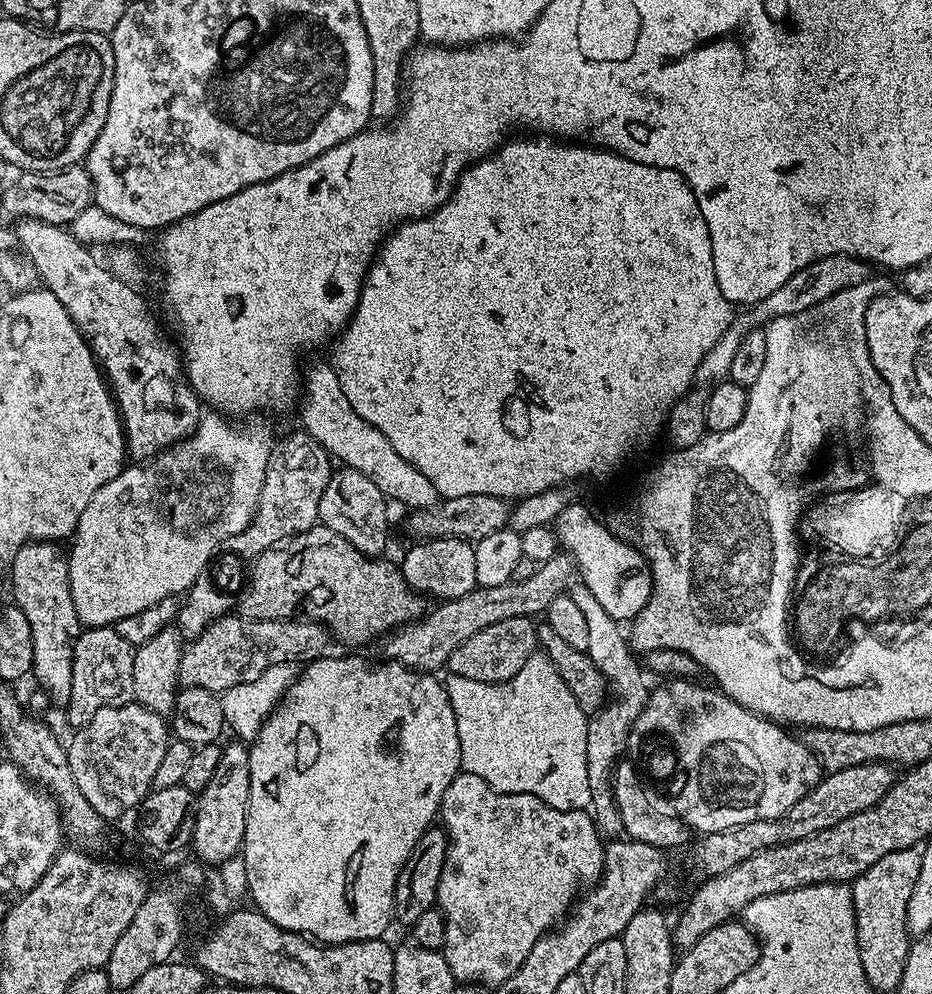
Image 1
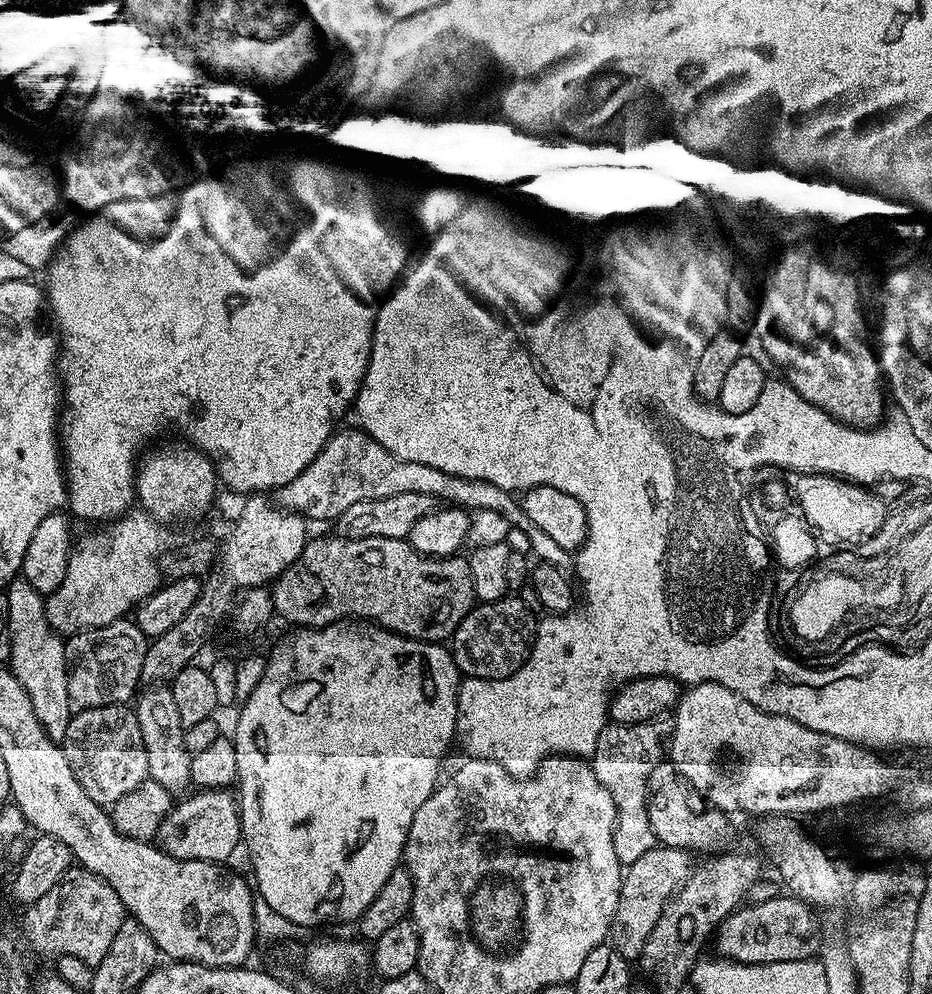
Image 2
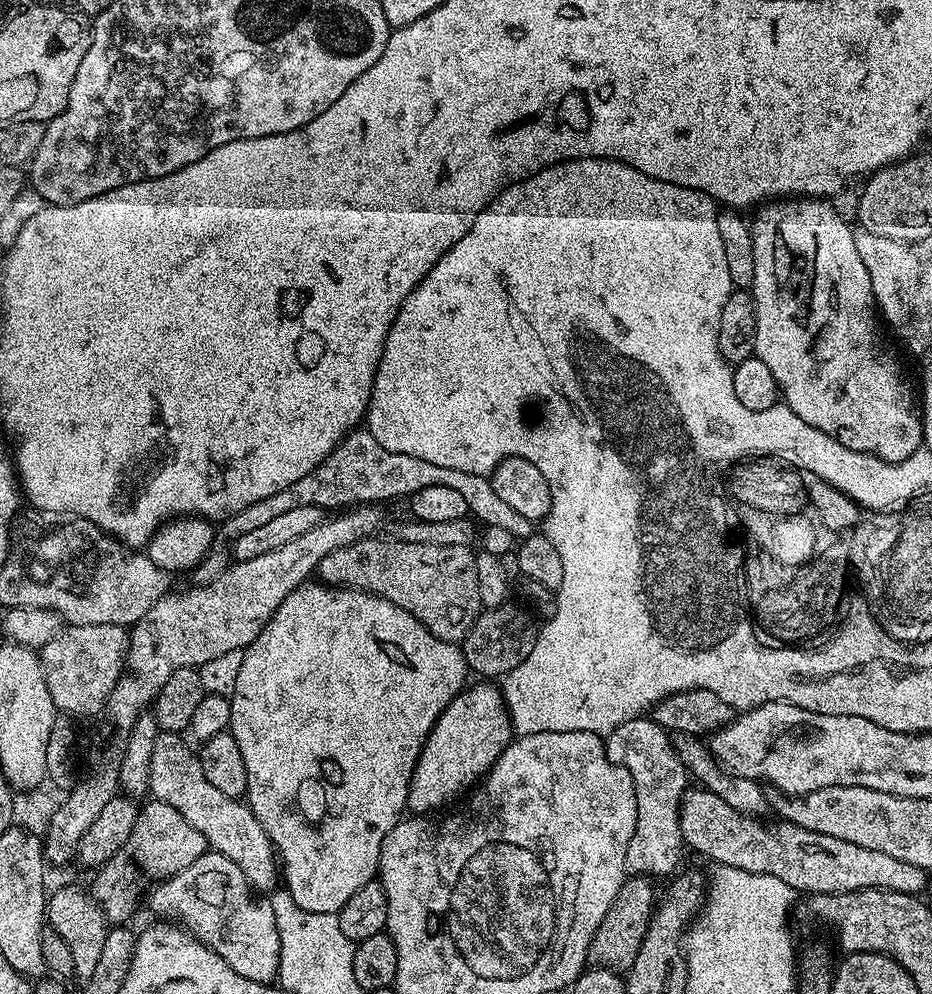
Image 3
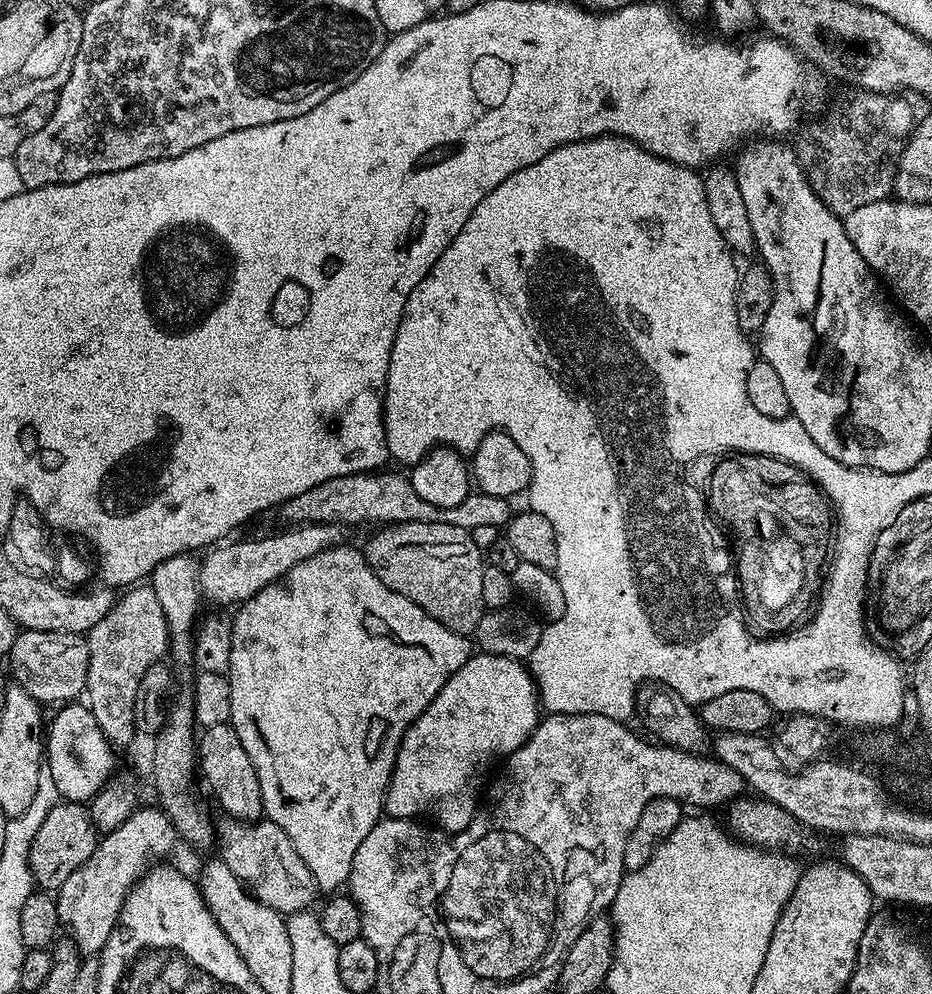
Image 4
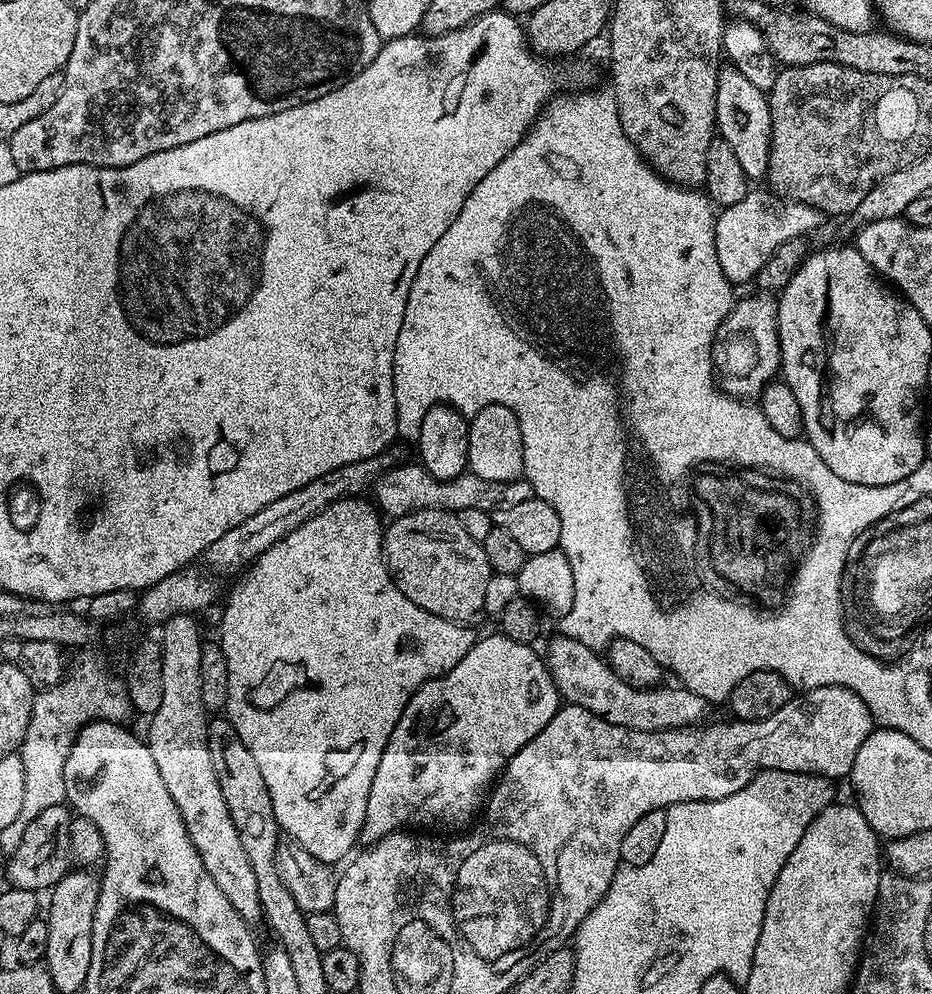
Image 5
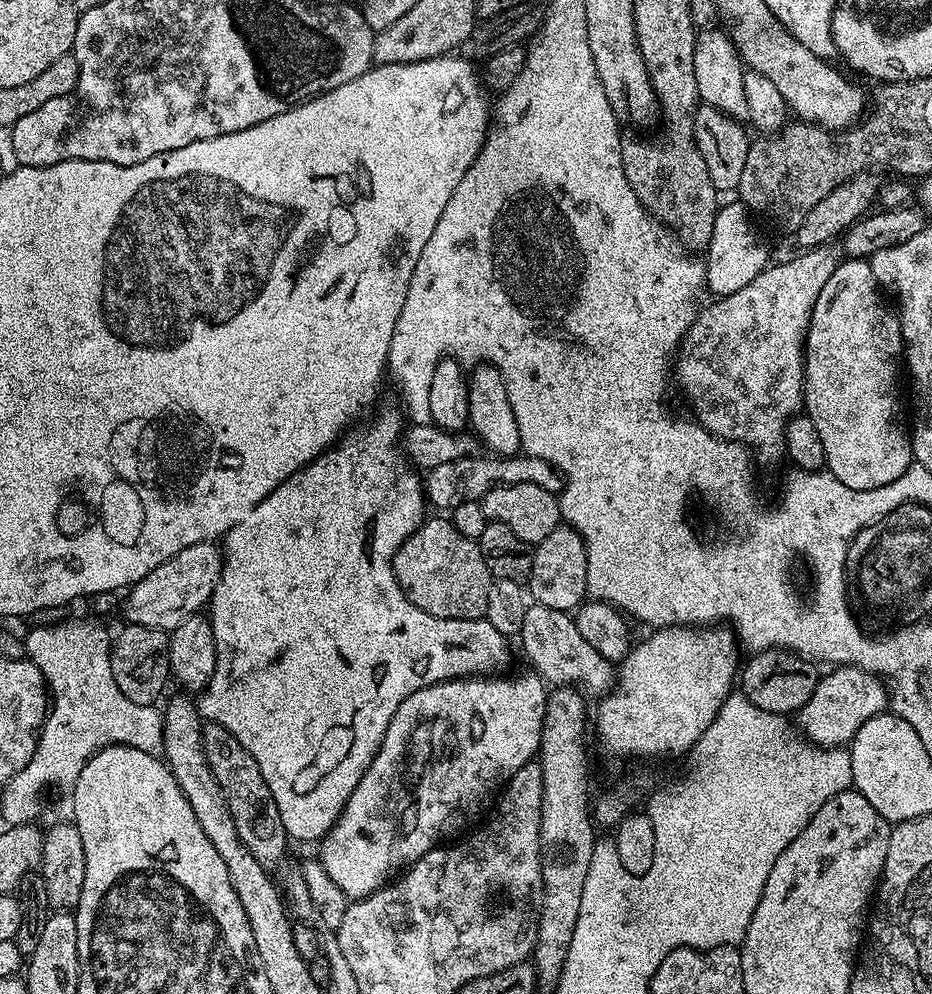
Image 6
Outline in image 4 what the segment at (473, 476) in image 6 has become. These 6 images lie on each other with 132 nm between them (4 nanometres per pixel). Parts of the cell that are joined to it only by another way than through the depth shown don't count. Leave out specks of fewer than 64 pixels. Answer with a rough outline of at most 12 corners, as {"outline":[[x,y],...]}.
{"outline":[[407,475],[330,478],[282,505],[292,526],[442,522],[503,529],[503,496],[430,506]]}

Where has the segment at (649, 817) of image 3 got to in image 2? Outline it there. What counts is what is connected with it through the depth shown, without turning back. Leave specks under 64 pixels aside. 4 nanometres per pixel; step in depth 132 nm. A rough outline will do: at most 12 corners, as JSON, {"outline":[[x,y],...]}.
{"outline":[[667,719],[609,723],[590,763],[628,867],[657,845],[647,801]]}

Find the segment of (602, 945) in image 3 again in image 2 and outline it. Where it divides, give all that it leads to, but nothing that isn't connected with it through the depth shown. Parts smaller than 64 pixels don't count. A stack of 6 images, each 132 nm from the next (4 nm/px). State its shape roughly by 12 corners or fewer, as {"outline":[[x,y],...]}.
{"outline":[[655,846],[626,868],[610,943],[639,961],[693,853]]}

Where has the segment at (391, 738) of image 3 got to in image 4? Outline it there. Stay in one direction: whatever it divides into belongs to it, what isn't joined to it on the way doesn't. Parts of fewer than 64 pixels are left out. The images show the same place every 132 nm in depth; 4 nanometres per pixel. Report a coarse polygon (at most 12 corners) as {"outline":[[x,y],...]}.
{"outline":[[338,543],[235,609],[230,723],[317,889],[473,655]]}

